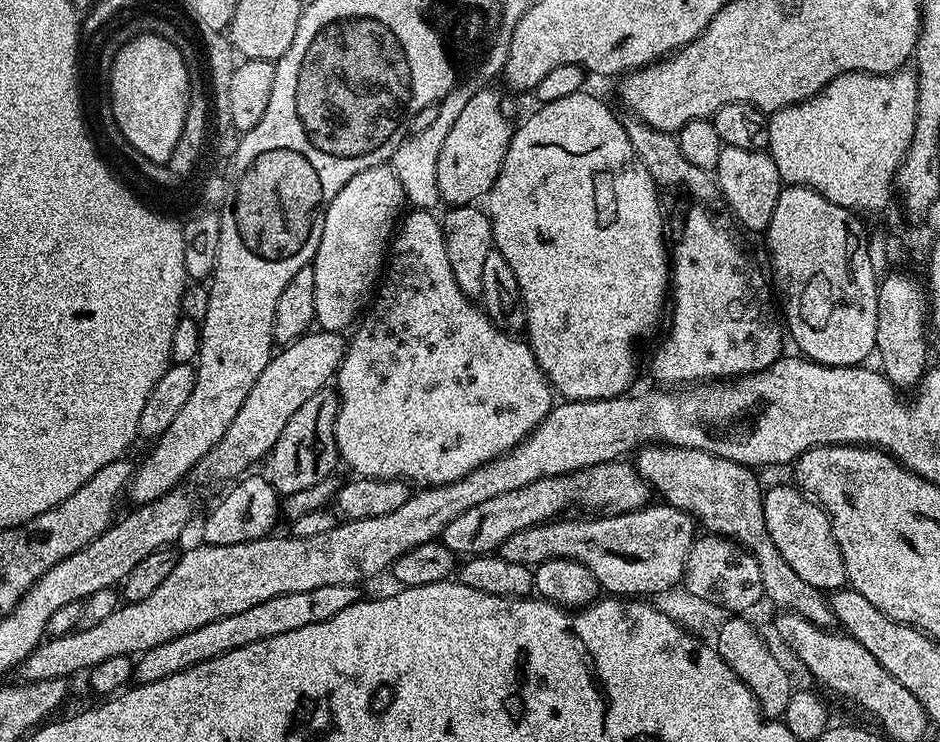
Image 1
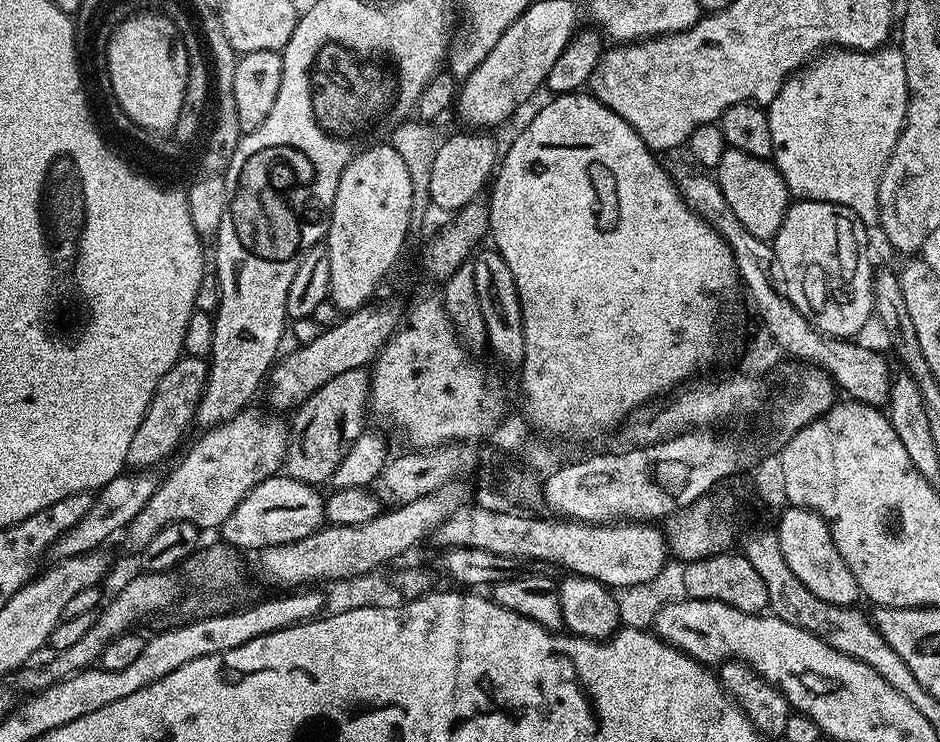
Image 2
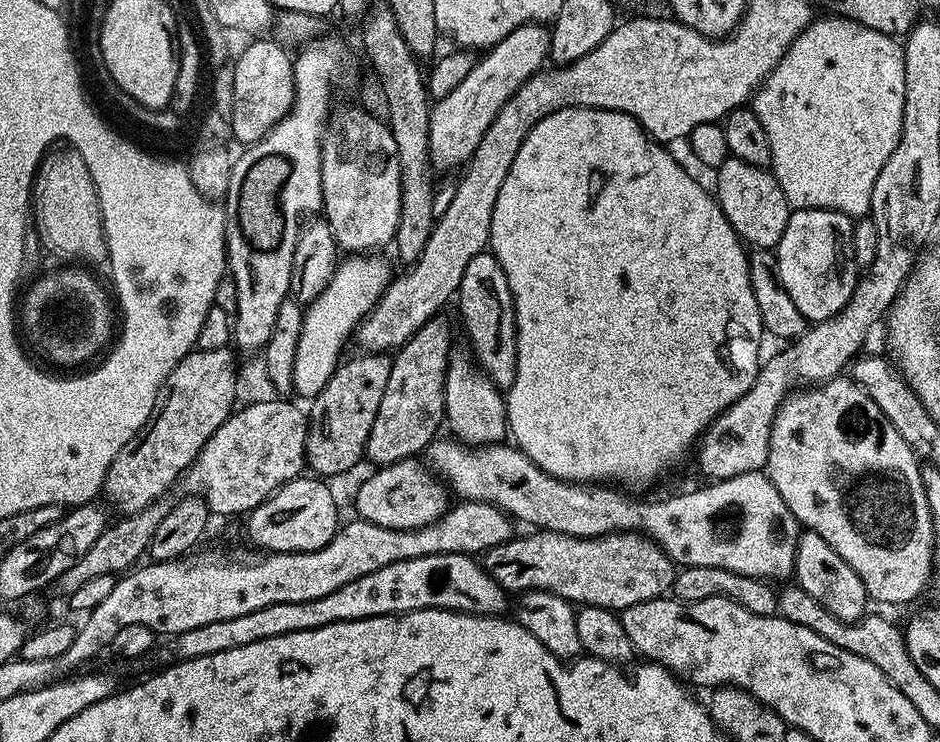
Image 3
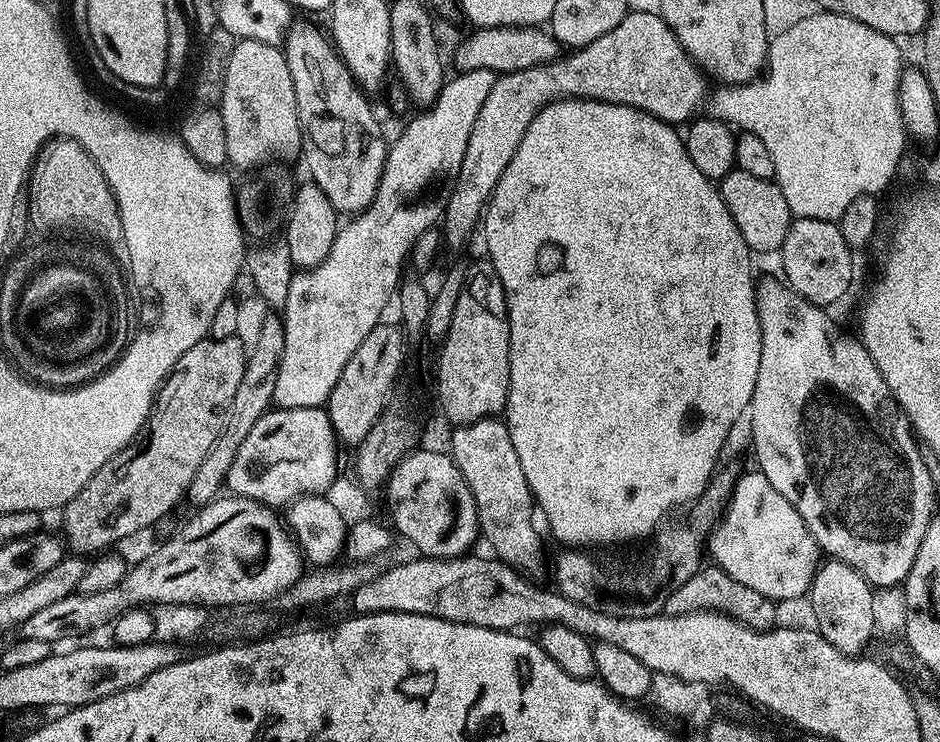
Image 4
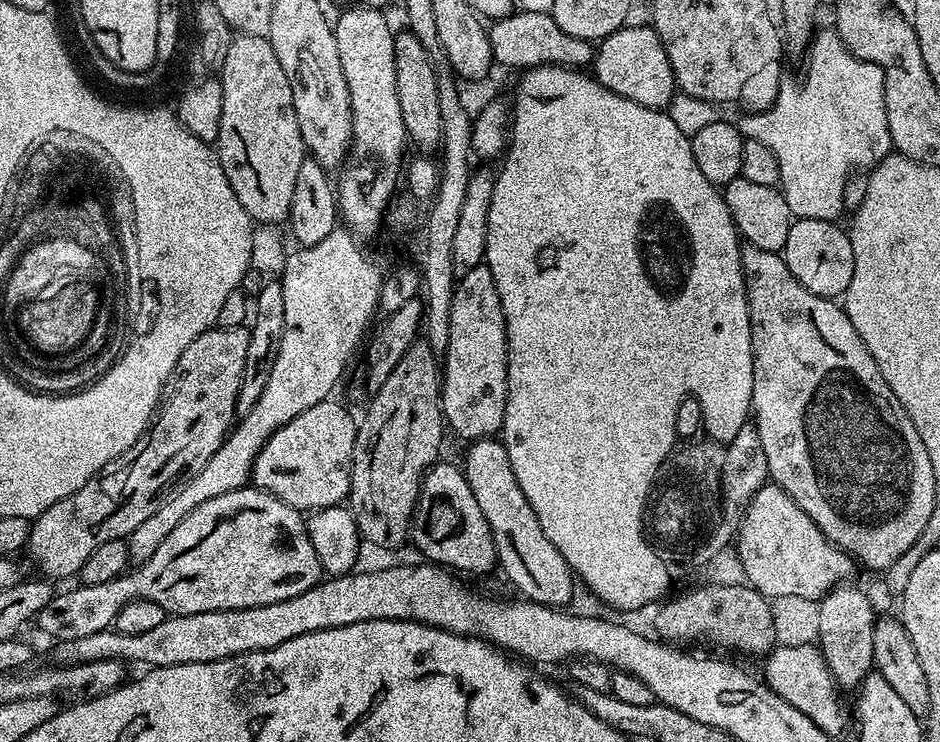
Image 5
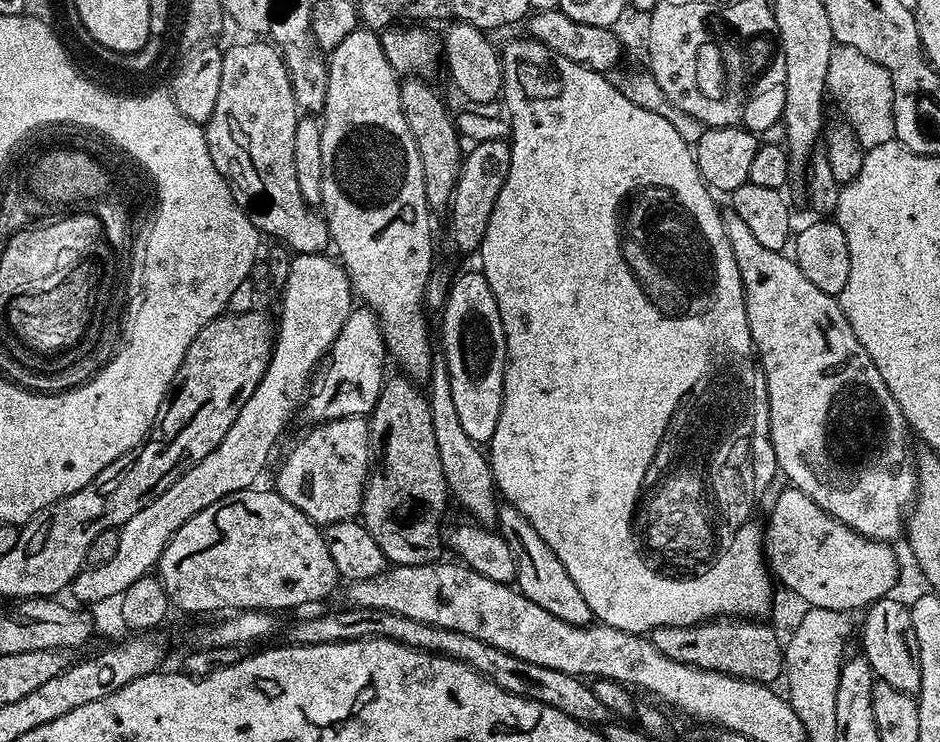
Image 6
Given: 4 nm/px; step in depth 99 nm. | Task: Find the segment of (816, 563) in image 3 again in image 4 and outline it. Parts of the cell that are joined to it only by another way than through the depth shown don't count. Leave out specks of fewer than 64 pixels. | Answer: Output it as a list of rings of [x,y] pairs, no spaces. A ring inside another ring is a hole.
[[[825,559],[816,569],[807,598],[814,606],[815,631],[844,656],[859,657],[876,632],[876,600],[872,585],[840,560]]]

